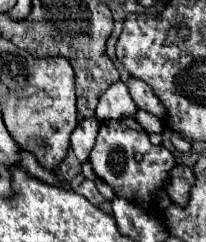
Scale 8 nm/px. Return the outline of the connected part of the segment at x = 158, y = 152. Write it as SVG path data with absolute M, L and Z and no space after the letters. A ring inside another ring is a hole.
M134 118L124 120L106 120L100 124L100 132L96 138L96 146L90 152L90 164L100 180L112 186L118 198L138 204L150 214L156 214L156 194L158 188L166 188L170 180L170 172L176 166L176 158L164 146L154 146L148 140L148 134ZM134 154L142 154L142 162L134 160Z

